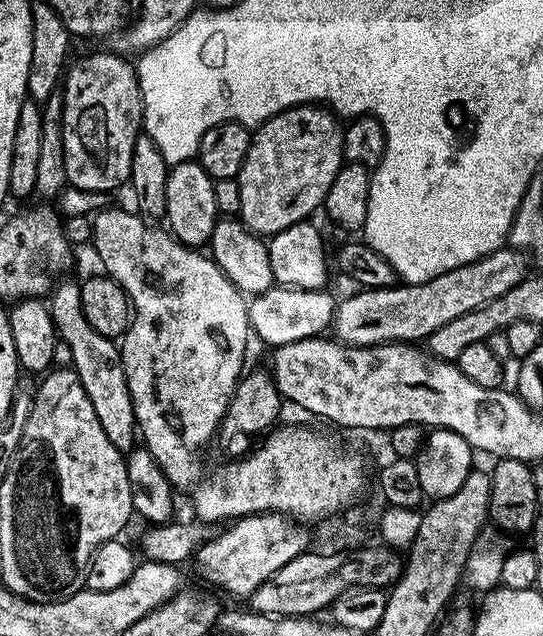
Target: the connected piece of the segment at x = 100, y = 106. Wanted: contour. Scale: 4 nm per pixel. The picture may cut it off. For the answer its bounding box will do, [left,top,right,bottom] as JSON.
[63,53,145,192]

